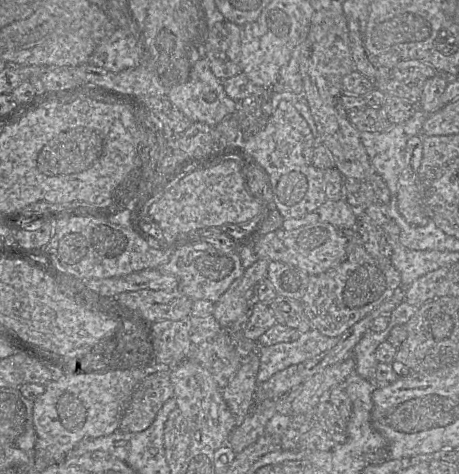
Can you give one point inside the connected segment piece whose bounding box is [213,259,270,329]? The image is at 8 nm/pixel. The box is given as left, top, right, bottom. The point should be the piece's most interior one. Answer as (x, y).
(238, 300)

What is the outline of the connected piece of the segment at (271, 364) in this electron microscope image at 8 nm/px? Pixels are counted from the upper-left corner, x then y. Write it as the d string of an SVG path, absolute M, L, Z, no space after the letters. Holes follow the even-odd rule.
M310 329L301 333L300 337L293 342L282 342L270 346L258 344L260 368L257 383L263 383L287 367L309 360L333 348L338 340L338 337L328 337L316 329ZM311 339L314 339L317 345L313 350L307 350L307 342Z

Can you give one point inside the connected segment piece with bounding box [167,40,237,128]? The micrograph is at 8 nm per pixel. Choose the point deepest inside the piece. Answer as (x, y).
(202, 98)

